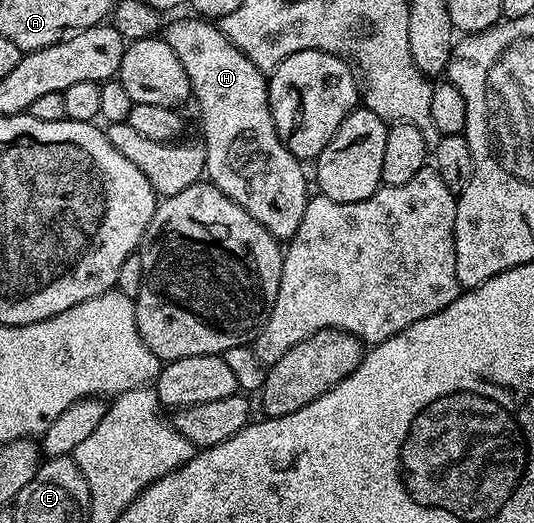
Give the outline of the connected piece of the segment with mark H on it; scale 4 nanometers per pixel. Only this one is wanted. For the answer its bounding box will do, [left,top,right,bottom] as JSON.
[164,18,308,242]

